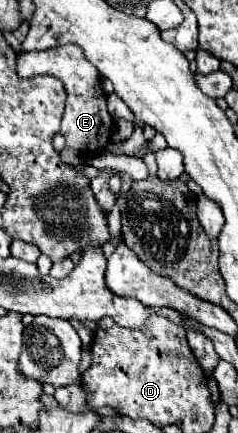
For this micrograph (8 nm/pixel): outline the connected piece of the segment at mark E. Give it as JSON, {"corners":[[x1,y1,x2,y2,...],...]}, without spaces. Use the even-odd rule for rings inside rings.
{"corners":[[68,44,68,46,56,46,56,48,48,48,48,50,40,50,40,52,18,54,18,76,32,78,38,74,48,74,48,76,60,78,68,92,66,112,62,116,62,128,60,128,60,134,66,140,66,148,78,150,82,154,106,150,110,136,114,132,114,120,106,108,106,94,100,88,100,84,102,84,100,74,86,60,82,48]]}

